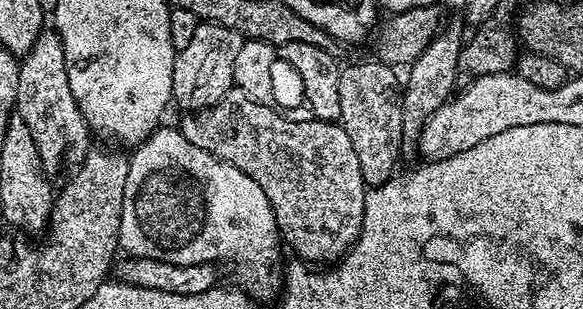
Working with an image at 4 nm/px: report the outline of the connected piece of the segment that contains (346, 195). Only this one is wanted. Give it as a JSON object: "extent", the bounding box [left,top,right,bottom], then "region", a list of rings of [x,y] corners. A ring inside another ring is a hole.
{"extent":[181,89,368,265],"region":[[[232,89],[227,92],[226,97],[221,101],[217,101],[217,105],[206,107],[204,111],[184,114],[182,117],[183,124],[181,130],[183,135],[193,145],[197,145],[197,149],[205,149],[205,153],[216,155],[221,161],[225,161],[229,165],[233,165],[237,169],[241,169],[241,173],[245,173],[249,177],[253,177],[253,181],[257,181],[257,185],[261,185],[265,197],[269,197],[269,205],[275,214],[275,224],[279,226],[279,233],[284,244],[287,243],[296,251],[298,258],[308,265],[335,265],[339,260],[351,250],[355,242],[359,240],[359,234],[363,228],[363,218],[365,217],[365,197],[368,188],[365,186],[361,177],[361,165],[357,161],[357,153],[353,153],[353,141],[349,141],[349,133],[338,121],[329,119],[316,119],[314,117],[306,117],[307,119],[286,119],[279,111],[271,108],[272,104],[267,101],[258,99],[250,99],[241,90]]]}

